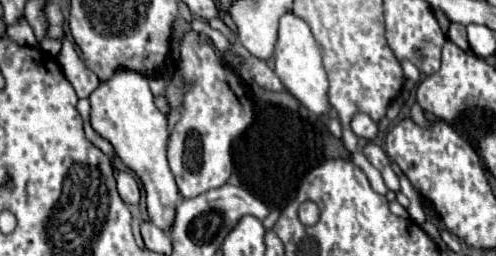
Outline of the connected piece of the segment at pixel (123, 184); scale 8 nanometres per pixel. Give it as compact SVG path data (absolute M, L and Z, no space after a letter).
M121 172L117 176L117 190L119 190L119 196L123 198L125 204L129 204L129 206L137 206L139 204L139 196L141 196L139 184L131 174Z

